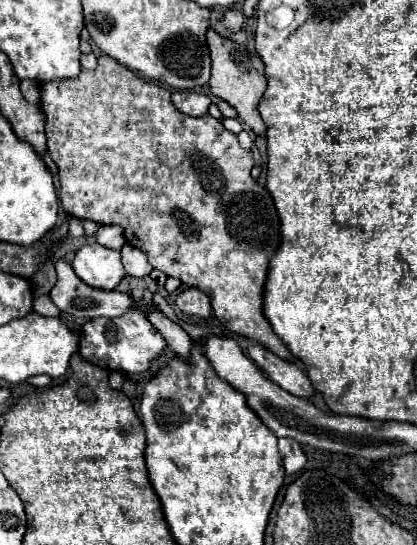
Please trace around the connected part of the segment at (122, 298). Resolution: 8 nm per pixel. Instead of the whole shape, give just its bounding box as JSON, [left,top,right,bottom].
[51,258,157,318]

